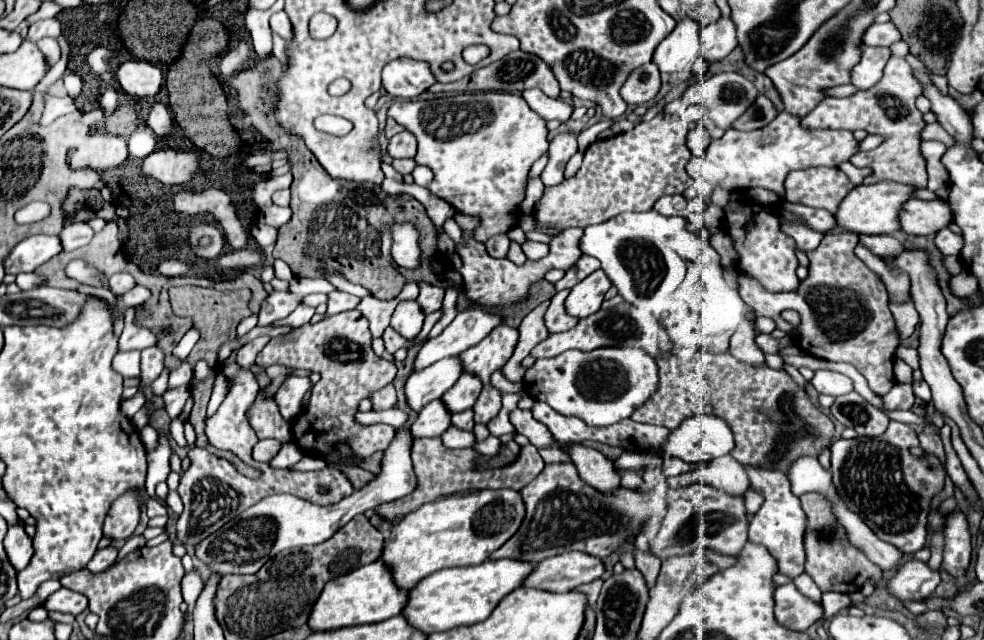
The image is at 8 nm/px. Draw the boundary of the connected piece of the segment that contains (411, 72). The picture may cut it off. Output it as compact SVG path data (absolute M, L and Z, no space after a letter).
M400 57L396 63L388 63L382 70L382 87L390 97L414 99L428 91L434 83L436 79L426 61Z

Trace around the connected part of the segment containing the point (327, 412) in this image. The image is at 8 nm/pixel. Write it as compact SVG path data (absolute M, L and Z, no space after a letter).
M358 309L330 315L314 325L306 323L294 329L292 333L288 333L286 337L270 339L270 343L258 353L256 363L262 367L270 367L278 363L284 367L298 367L298 369L320 373L320 381L312 389L308 409L302 411L296 423L292 425L294 443L298 443L302 451L320 455L332 451L336 443L350 439L350 447L354 449L356 457L362 459L362 457L370 457L376 451L384 451L392 441L396 433L394 427L390 425L362 427L354 421L358 403L364 397L368 397L372 391L378 391L390 381L394 381L396 377L396 365L374 355L368 321L366 317L362 317Z

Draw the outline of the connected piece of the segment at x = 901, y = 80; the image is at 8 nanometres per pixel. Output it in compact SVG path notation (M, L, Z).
M892 55L890 61L884 67L884 77L866 91L856 91L854 95L846 99L822 99L804 119L802 125L810 129L864 129L868 133L884 135L886 141L876 147L874 151L862 151L860 155L854 155L850 163L858 169L868 167L872 173L864 177L864 183L878 183L884 179L914 185L914 187L926 187L928 175L926 175L926 159L920 153L920 131L926 127L922 113L916 109L916 97L922 93L922 87L918 87L918 81L912 77L910 65L904 61L904 57Z

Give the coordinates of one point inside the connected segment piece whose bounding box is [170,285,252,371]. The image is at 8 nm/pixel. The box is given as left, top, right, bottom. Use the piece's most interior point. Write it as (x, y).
(215, 314)

